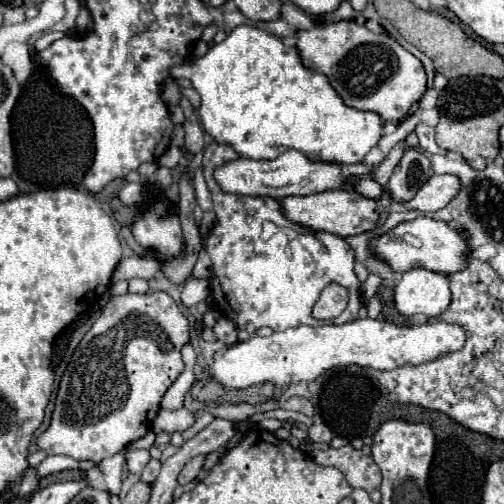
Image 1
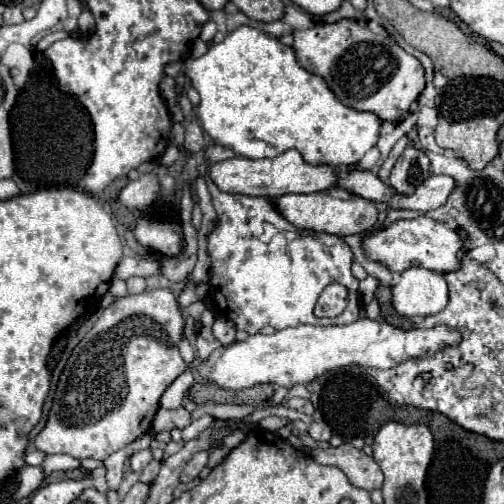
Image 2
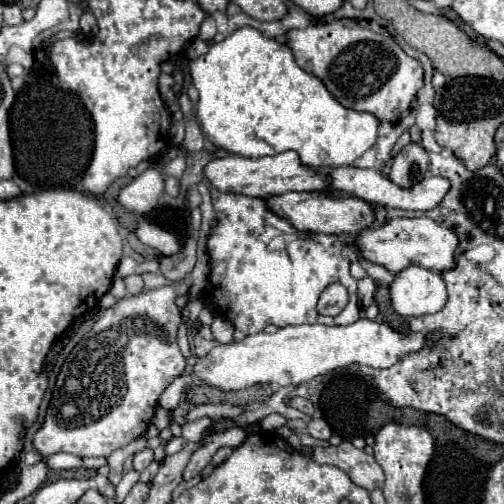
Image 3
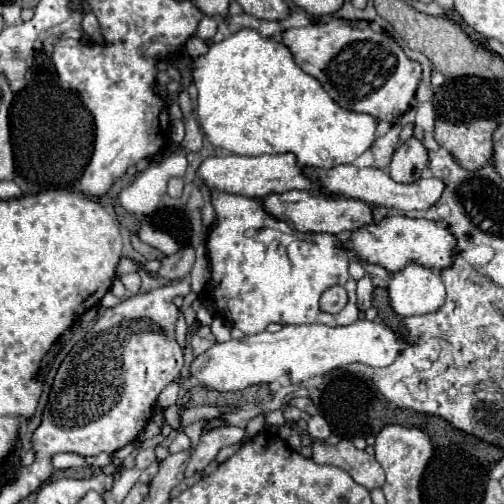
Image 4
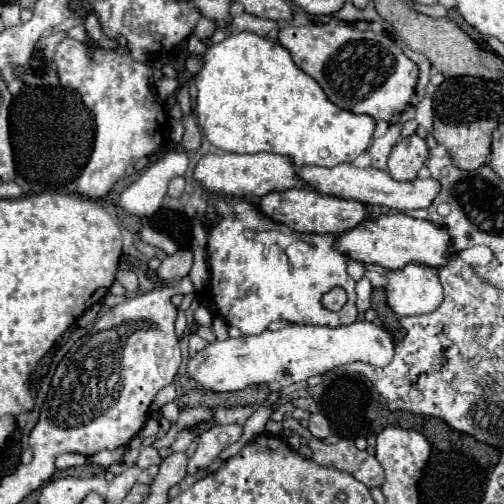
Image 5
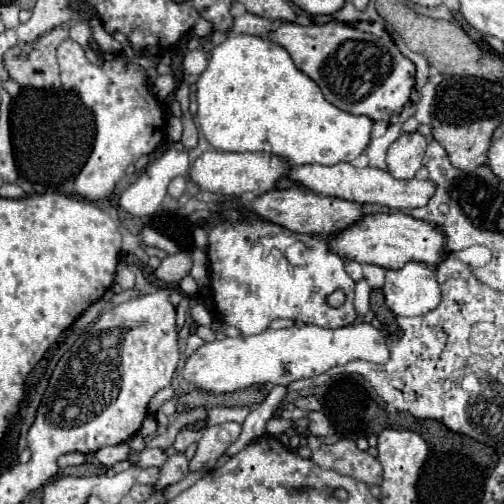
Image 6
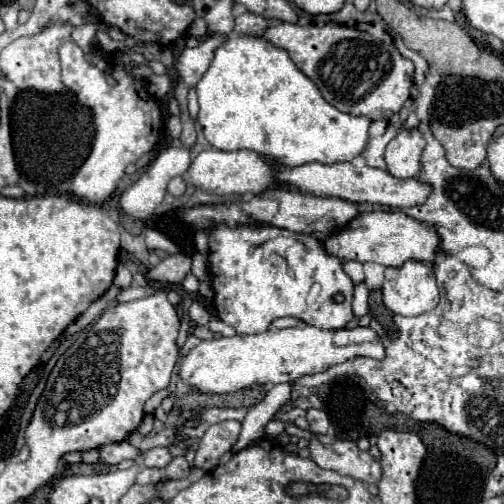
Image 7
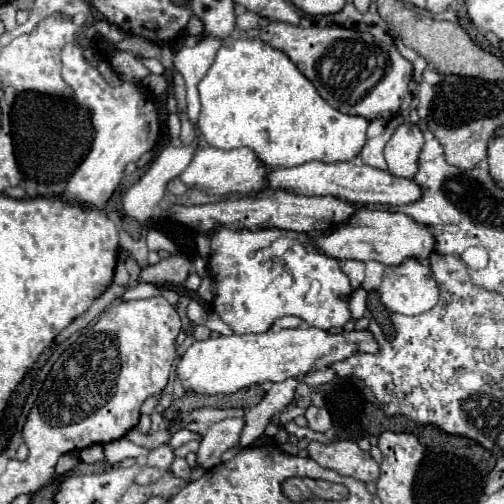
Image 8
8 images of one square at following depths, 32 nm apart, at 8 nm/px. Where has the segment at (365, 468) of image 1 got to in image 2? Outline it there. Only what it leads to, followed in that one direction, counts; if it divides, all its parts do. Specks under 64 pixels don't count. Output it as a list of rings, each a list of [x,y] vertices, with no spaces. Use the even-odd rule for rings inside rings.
[[[348,442],[338,448],[332,448],[332,446],[314,448],[312,458],[318,464],[340,468],[348,476],[348,480],[358,488],[364,488],[368,492],[374,488],[382,488],[384,474],[380,470],[380,466],[374,462],[372,456],[364,454],[364,450],[358,450]]]

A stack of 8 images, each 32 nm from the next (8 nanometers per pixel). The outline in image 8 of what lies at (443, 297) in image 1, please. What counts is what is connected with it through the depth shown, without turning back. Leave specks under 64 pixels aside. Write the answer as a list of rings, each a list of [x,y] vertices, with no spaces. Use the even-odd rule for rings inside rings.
[[[406,258],[398,266],[386,266],[378,288],[382,304],[390,312],[414,316],[436,306],[438,284],[428,264]]]

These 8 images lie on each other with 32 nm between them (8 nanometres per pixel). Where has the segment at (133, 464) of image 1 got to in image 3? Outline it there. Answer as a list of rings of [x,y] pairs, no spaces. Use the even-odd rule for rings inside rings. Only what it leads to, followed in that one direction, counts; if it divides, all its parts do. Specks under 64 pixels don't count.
[[[144,448],[142,452],[138,452],[138,454],[134,456],[134,468],[136,468],[138,472],[142,472],[152,460],[154,460],[154,452],[152,452],[150,448]]]

